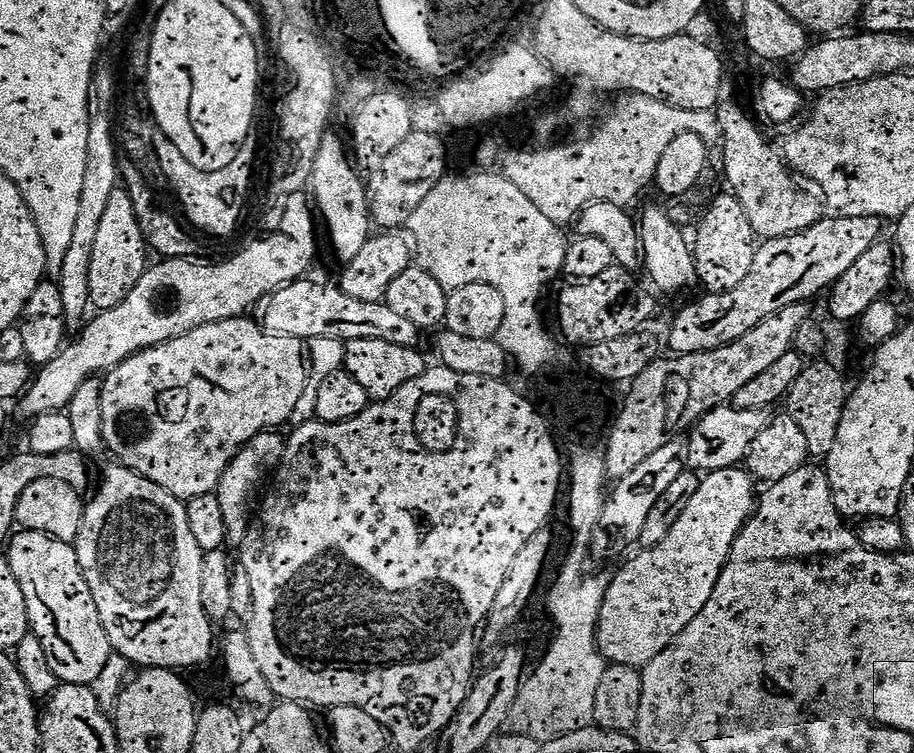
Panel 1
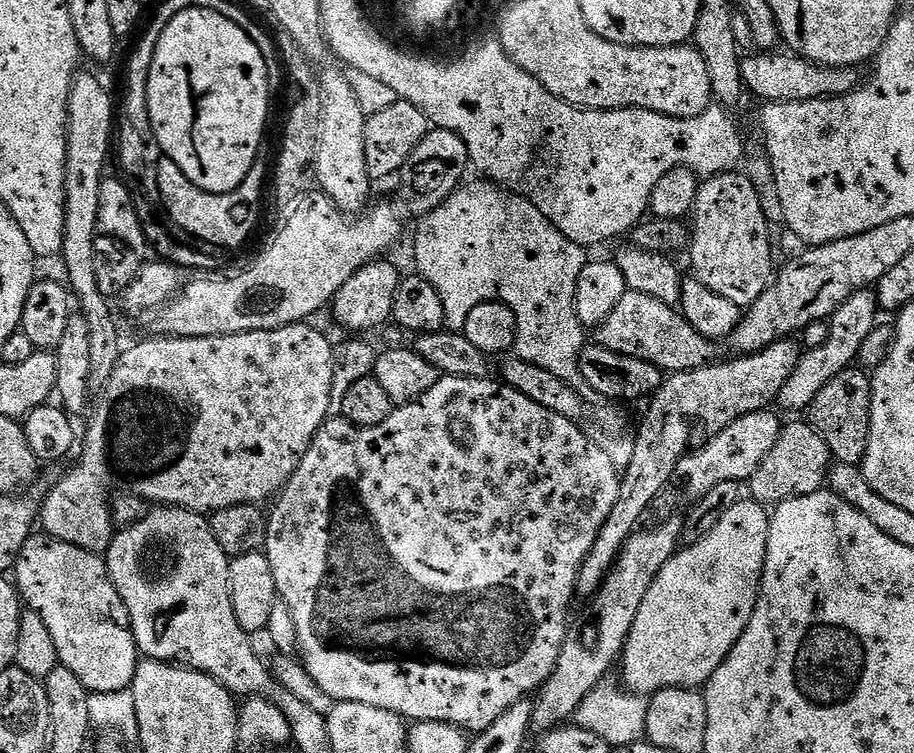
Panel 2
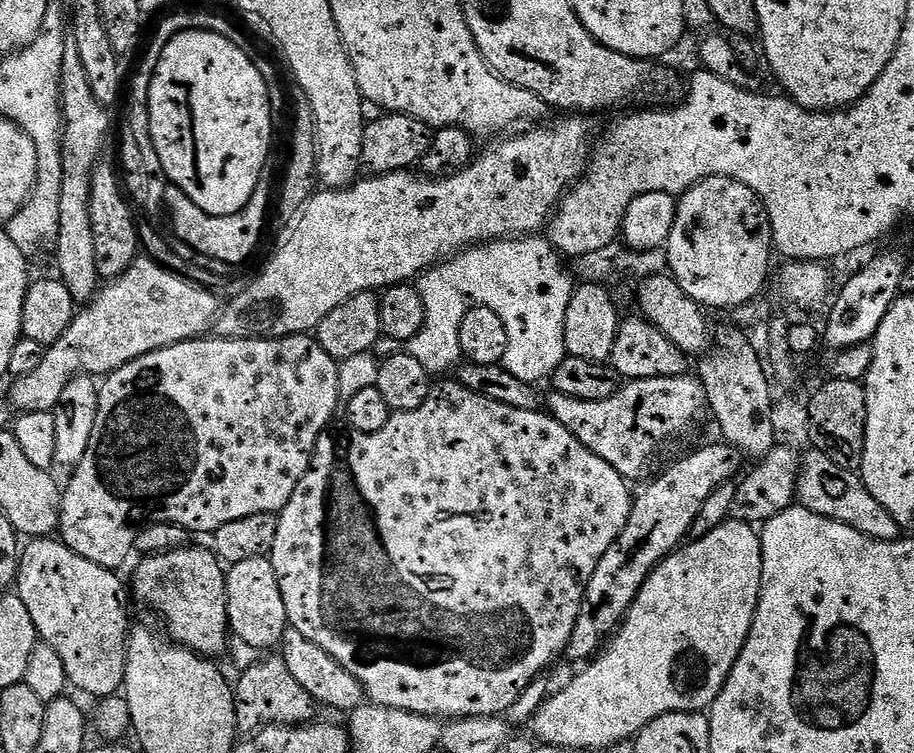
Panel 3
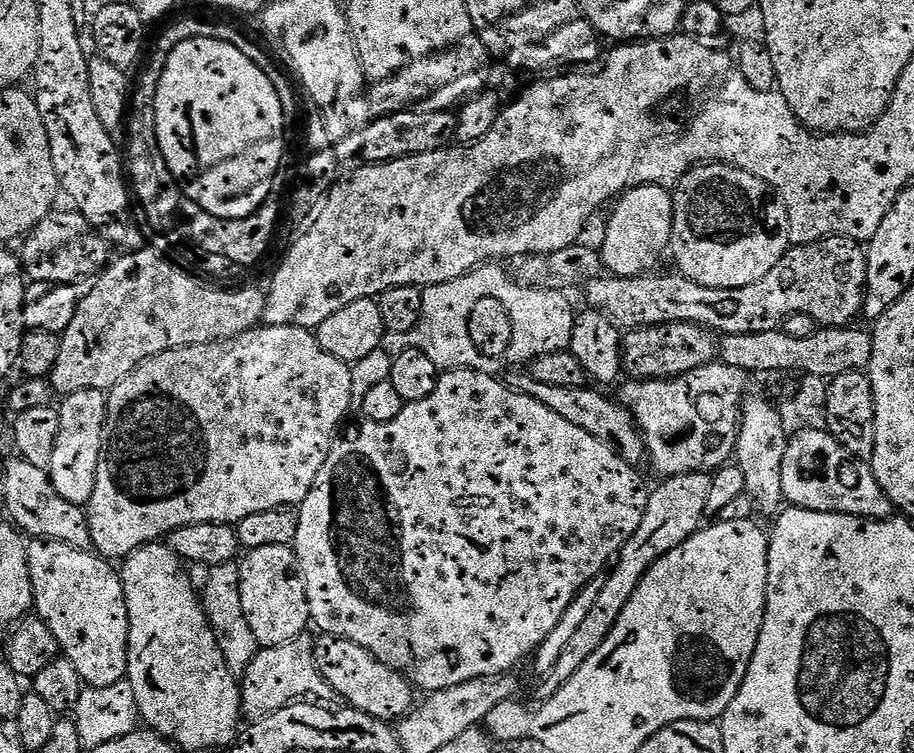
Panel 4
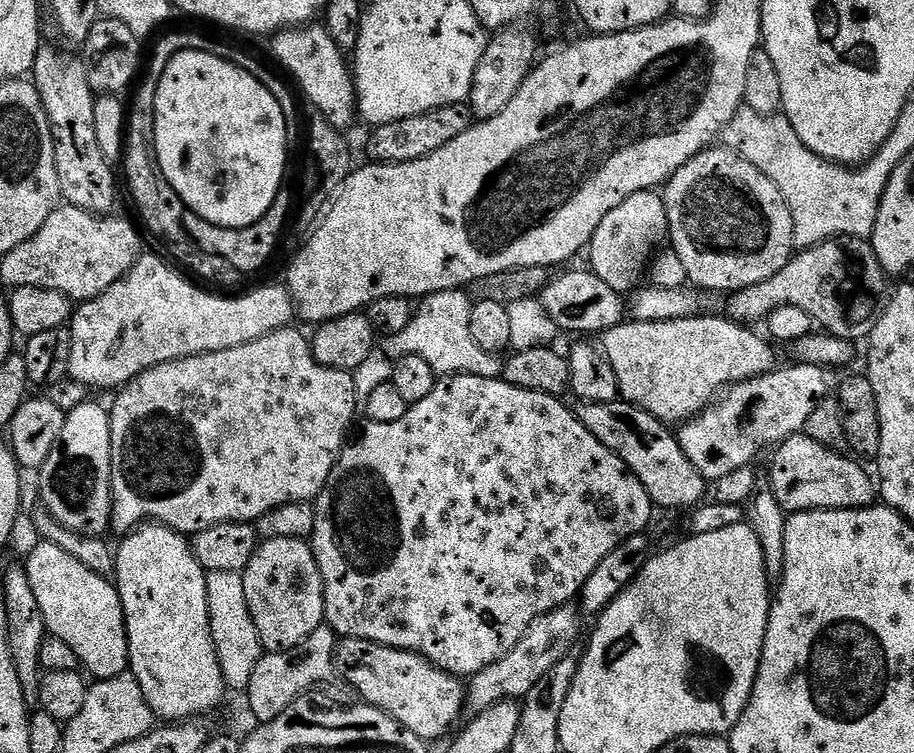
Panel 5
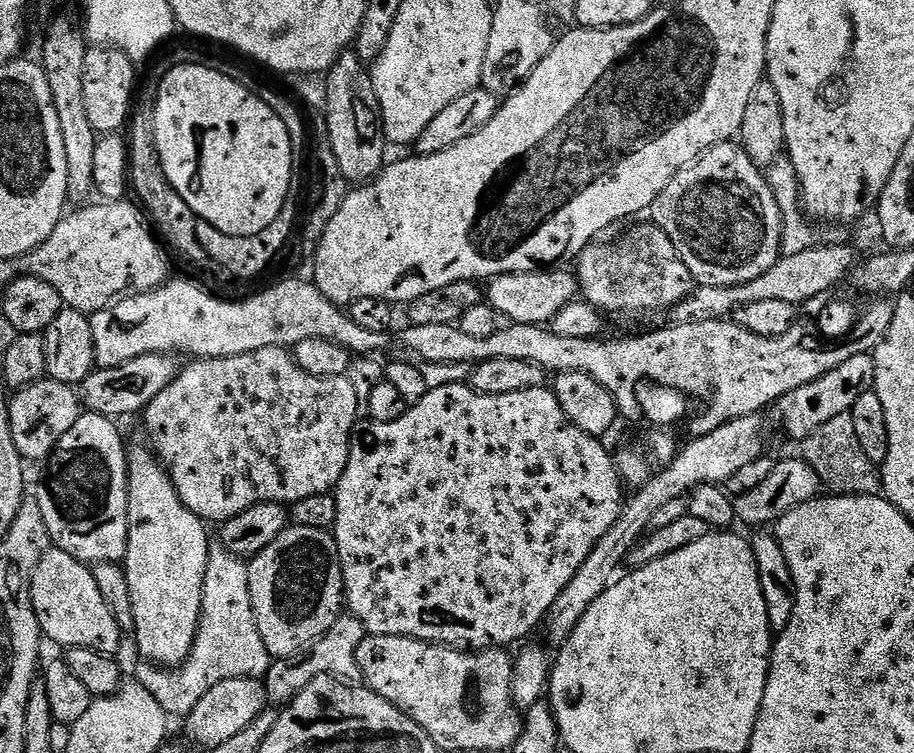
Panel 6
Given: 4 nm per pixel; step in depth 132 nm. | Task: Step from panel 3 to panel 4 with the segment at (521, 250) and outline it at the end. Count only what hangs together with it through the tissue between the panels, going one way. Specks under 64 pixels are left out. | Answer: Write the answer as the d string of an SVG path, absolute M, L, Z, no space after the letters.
M496 262L481 264L480 267L462 274L462 278L454 278L454 282L431 284L428 288L423 289L421 316L417 325L409 333L401 336L393 335L390 344L392 341L396 350L416 348L438 370L475 368L478 364L478 353L474 342L470 342L470 330L468 329L470 314L474 311L474 306L478 306L478 302L482 302L482 298L498 298L498 302L502 302L502 306L506 306L506 314L510 314L510 322L514 326L514 334L510 342L510 360L513 360L514 363L524 366L546 354L569 351L572 346L572 331L577 317L577 313L572 312L572 304L568 301L569 297L563 292L554 290L524 288L517 284L505 269L503 272L500 268L503 267Z

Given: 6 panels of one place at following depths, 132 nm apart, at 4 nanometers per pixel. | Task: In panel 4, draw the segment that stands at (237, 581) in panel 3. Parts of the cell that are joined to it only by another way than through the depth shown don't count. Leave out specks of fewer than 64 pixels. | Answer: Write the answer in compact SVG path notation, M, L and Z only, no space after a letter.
M286 545L259 546L239 561L242 614L259 647L289 643L306 632L310 624L304 579L296 566L296 553Z

